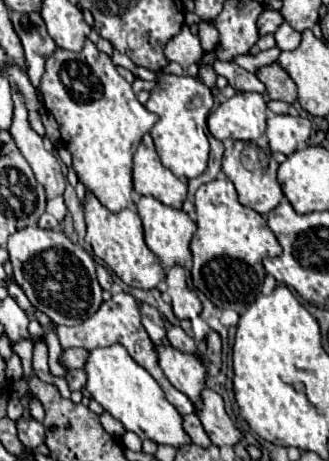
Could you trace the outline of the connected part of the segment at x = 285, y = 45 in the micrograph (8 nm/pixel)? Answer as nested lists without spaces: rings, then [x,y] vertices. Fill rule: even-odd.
[[[281,23],[281,27],[275,31],[275,43],[279,49],[283,51],[293,51],[299,47],[299,41],[301,41],[301,35],[289,25],[289,23]]]

